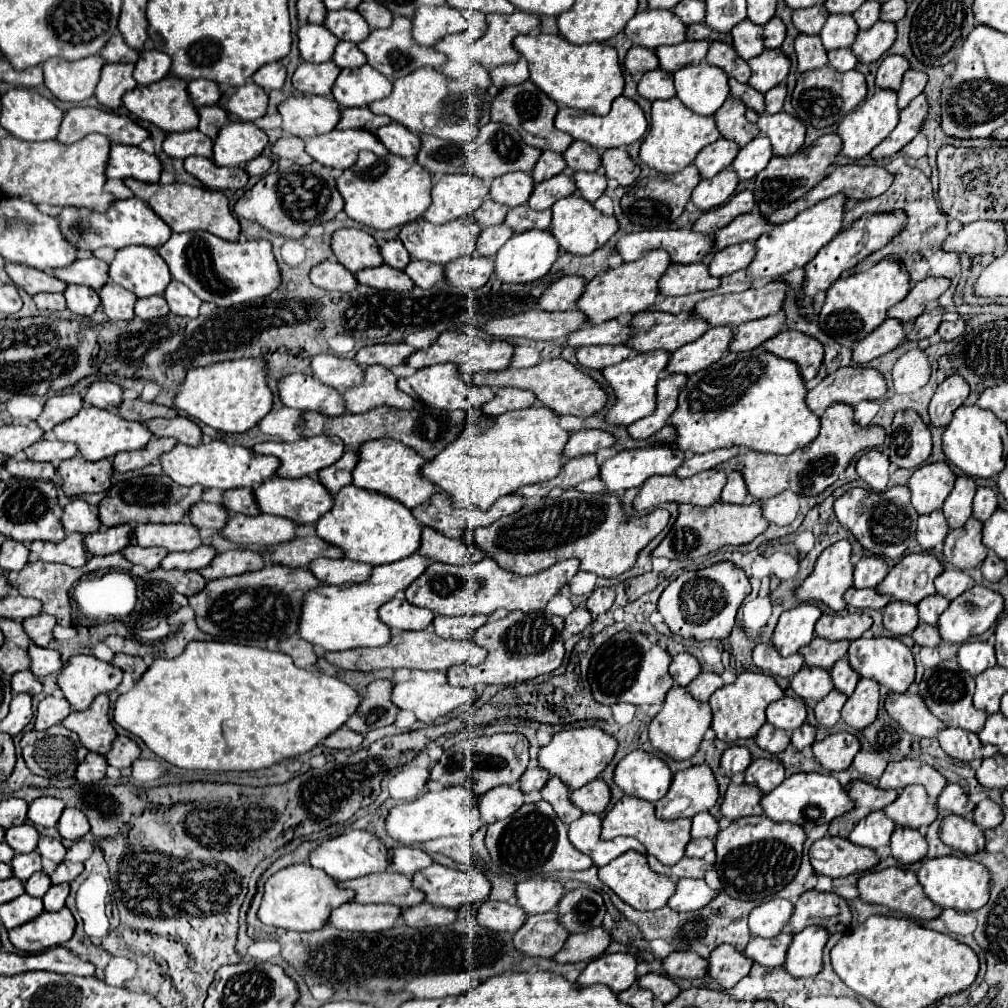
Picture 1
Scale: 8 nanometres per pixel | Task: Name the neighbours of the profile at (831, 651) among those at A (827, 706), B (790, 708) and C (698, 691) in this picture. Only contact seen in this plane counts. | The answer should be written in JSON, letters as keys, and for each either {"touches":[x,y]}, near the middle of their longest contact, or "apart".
{"A":"apart","B":"apart","C":"apart"}

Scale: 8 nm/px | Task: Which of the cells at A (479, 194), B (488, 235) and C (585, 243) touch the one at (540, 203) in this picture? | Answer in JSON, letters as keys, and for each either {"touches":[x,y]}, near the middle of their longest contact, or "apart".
{"A":"apart","B":"apart","C":{"touches":[562,197]}}

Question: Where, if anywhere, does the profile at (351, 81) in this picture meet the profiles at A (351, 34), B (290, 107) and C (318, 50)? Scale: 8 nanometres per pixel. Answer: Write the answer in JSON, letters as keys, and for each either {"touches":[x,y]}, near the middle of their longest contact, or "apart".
{"A":"apart","B":{"touches":[335,100]},"C":"apart"}

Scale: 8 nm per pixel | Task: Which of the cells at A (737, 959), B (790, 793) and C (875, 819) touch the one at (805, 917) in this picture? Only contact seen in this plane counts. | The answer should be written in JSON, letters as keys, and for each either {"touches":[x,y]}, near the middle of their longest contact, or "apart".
{"A":"apart","B":"apart","C":"apart"}

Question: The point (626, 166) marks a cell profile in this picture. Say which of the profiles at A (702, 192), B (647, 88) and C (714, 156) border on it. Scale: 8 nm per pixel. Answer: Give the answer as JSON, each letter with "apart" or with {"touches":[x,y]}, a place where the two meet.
{"A":"apart","B":"apart","C":"apart"}

